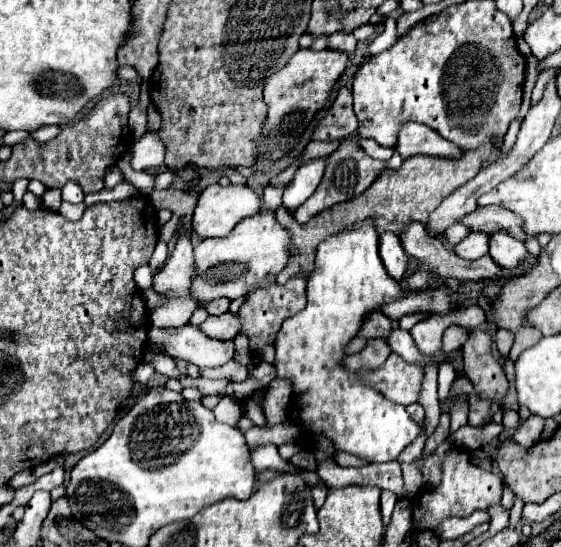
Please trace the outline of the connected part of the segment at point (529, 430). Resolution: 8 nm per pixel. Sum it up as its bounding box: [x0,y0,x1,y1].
[512,415,544,447]

